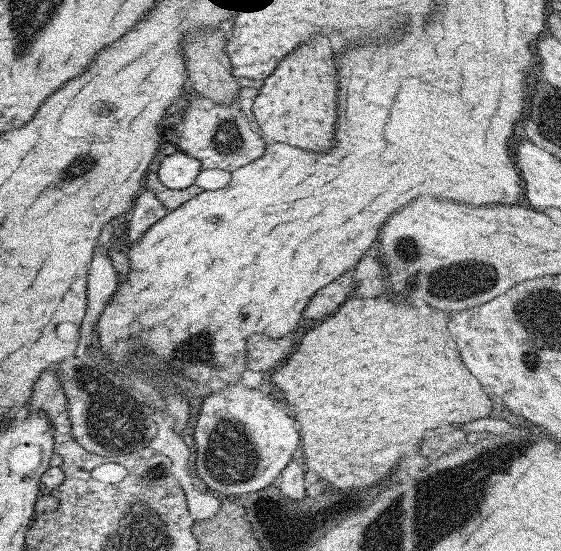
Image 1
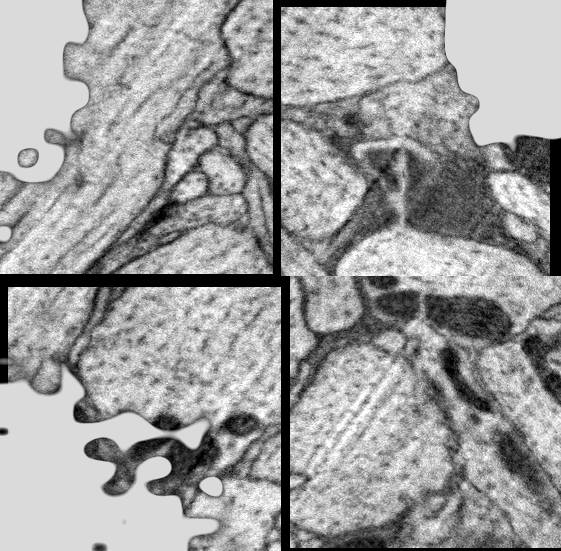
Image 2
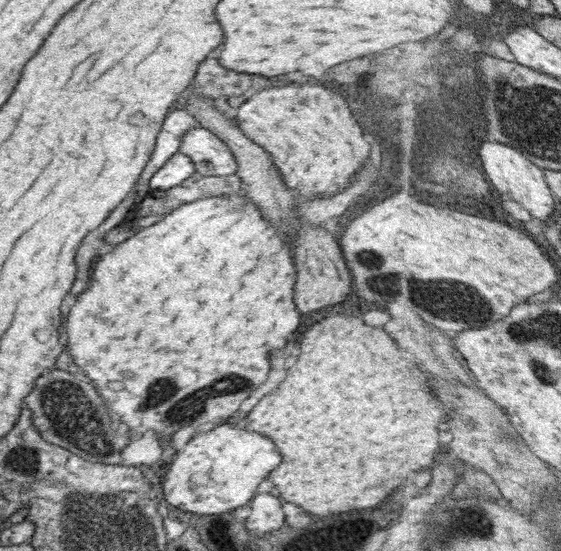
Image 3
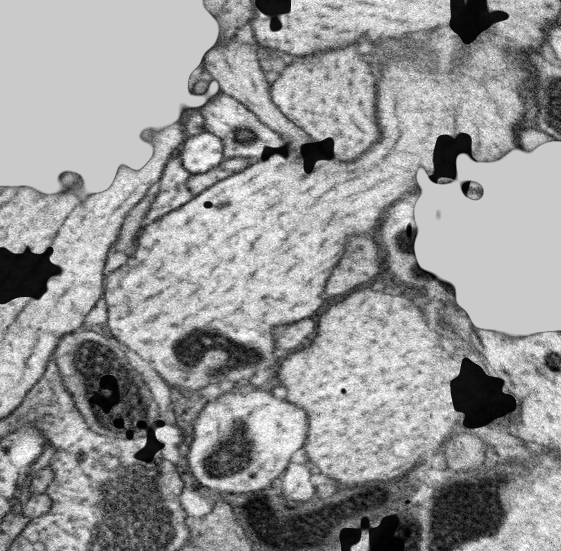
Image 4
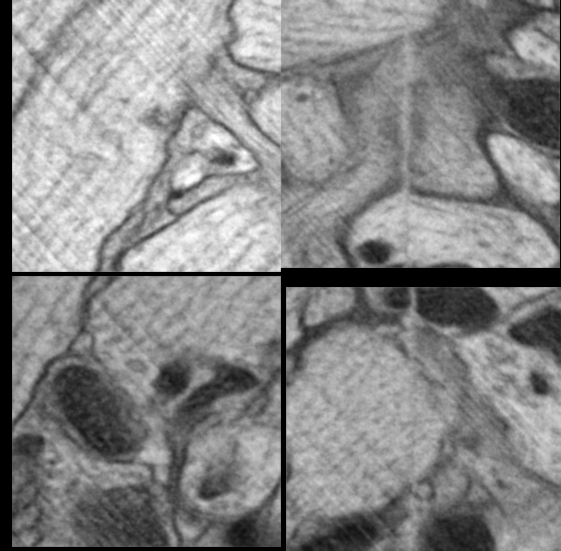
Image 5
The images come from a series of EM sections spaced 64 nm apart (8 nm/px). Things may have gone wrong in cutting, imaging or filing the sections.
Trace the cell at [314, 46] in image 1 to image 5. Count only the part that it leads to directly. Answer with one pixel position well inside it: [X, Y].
[301, 117]

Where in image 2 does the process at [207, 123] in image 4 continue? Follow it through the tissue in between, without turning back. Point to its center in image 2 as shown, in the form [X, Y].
[224, 176]

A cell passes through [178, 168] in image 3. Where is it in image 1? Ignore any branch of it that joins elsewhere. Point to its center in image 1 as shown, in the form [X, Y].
[177, 171]

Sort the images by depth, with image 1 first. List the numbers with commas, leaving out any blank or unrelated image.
1, 4, 5, 3, 2

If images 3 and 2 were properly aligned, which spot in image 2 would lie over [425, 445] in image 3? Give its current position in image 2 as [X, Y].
[437, 465]

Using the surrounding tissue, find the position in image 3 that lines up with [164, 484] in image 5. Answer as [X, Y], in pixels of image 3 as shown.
[153, 481]

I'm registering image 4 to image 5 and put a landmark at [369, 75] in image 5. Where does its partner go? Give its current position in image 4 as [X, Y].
[406, 66]

